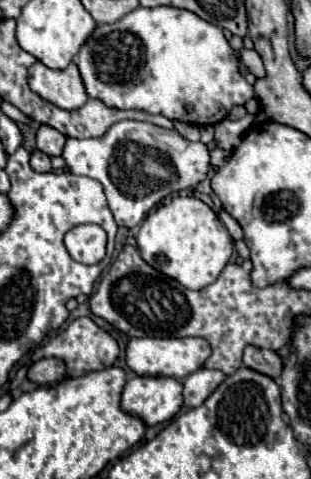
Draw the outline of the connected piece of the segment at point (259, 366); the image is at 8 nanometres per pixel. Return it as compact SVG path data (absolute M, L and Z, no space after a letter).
M248 346L244 350L244 366L262 372L266 376L276 378L282 370L282 358L274 352L274 350L264 350L264 348L256 348L256 346Z

